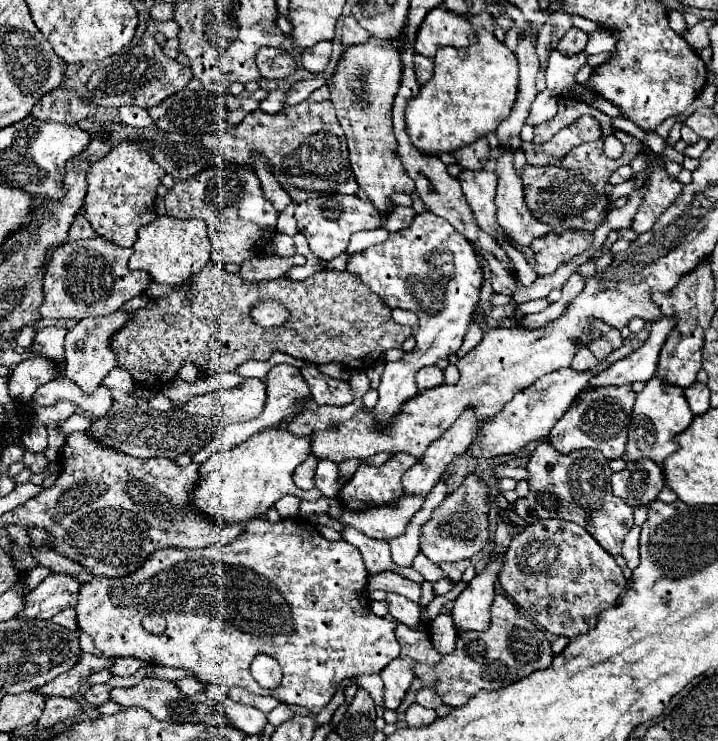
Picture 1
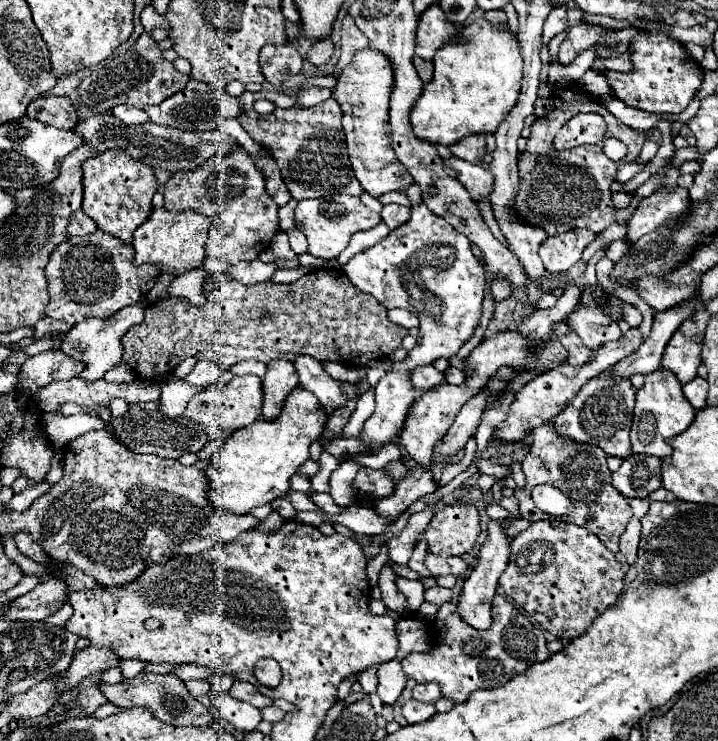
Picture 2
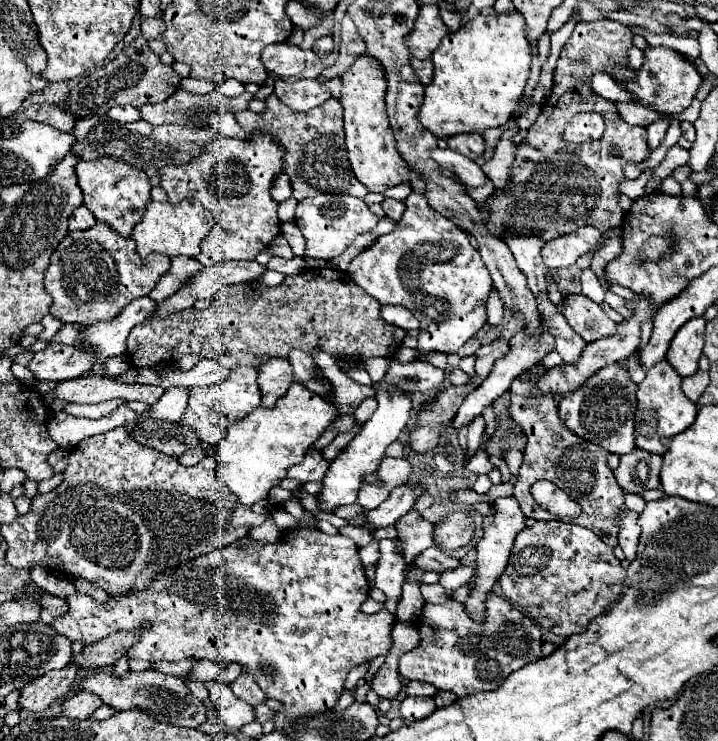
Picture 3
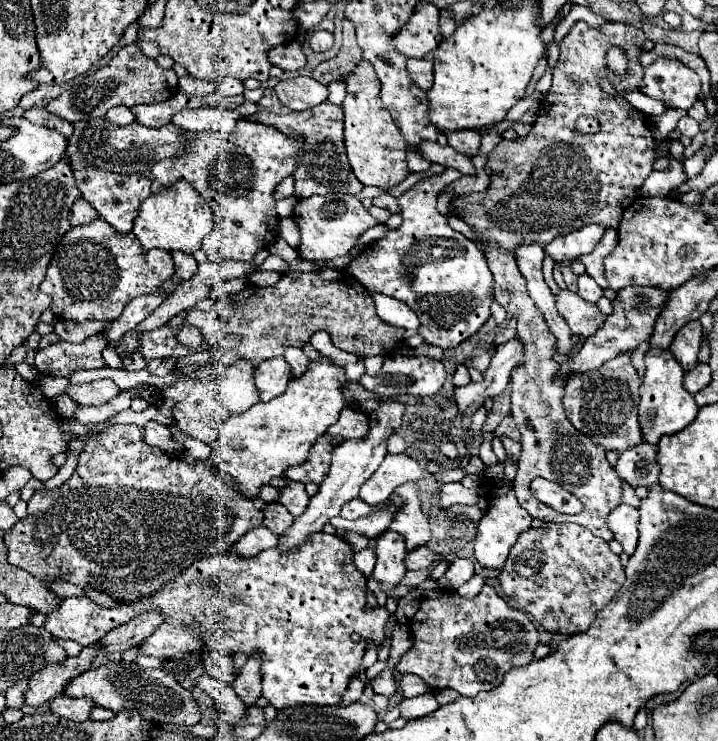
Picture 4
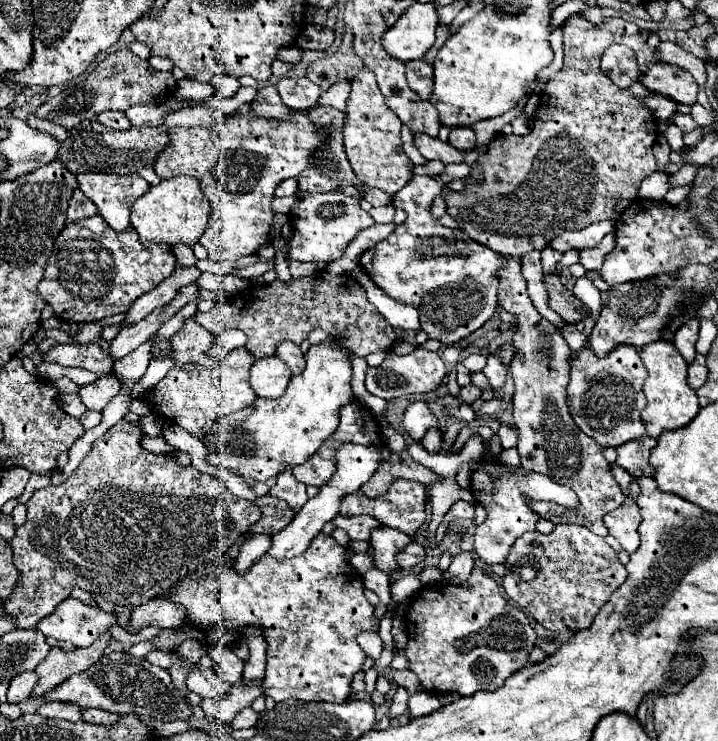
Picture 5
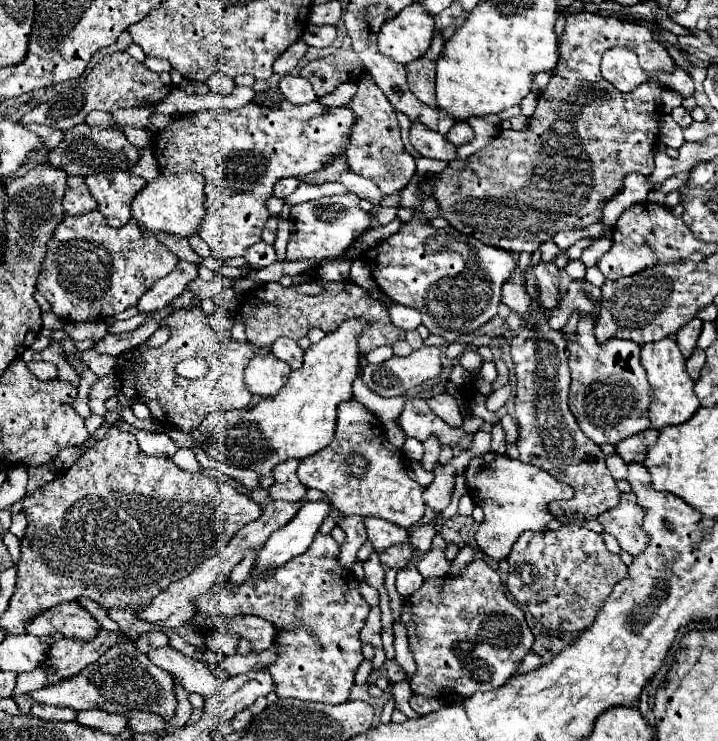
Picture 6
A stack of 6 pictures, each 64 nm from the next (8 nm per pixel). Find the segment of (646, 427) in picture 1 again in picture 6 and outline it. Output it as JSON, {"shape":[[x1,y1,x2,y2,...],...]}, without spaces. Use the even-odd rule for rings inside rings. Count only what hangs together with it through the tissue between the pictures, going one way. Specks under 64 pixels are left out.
{"shape":[[662,338,658,342,644,344,640,350,642,366,648,372,648,382,652,388,652,402,648,406,648,418,654,430,662,430,664,426,684,424,694,416,700,408,700,402,694,394,694,382,686,372,686,358,682,356,674,338]]}

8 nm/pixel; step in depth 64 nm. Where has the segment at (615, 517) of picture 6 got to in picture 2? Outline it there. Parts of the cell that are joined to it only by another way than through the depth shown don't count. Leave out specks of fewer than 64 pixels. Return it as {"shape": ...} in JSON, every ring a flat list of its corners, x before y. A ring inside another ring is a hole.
{"shape":[[632,518,628,522,626,532,620,536,620,552,626,556,626,560,628,560,630,566,636,562,638,540,640,540,640,520,638,518]]}

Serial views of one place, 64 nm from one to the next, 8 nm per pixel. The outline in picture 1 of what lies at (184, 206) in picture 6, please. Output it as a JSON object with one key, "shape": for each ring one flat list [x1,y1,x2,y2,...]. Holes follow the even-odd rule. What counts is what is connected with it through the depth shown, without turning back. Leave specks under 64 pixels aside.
{"shape":[[158,216,148,226,140,228,138,240,134,244,134,254,128,266,132,270,148,272,150,280,156,284,180,284,206,266,210,260,212,246,206,236,206,224,202,220,176,220,170,216]]}

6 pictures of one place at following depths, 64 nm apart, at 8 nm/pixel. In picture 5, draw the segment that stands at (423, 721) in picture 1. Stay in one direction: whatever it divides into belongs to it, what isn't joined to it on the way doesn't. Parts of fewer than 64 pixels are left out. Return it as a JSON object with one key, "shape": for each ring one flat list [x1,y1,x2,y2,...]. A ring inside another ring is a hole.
{"shape":[[428,692,412,694,410,700,408,700,408,712,410,712,412,718,432,714,432,712,436,712,440,706,442,706,442,704,438,702,438,698,436,698,434,694,428,694]]}

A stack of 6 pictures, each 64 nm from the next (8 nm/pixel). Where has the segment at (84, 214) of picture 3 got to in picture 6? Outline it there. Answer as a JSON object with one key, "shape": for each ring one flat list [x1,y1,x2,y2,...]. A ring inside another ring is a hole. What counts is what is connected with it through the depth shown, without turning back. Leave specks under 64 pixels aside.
{"shape":[[80,176,68,178,68,192,64,196,64,208,68,216,80,216,84,212,96,210,96,202,92,200,88,188,84,188,84,182]]}

